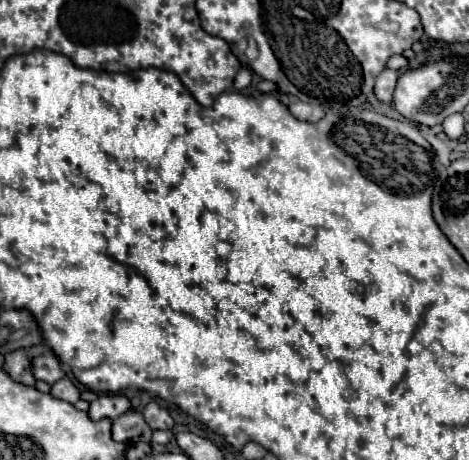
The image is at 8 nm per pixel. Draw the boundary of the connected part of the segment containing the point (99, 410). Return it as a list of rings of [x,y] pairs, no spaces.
[[[111,393],[111,395],[99,395],[91,407],[89,407],[89,417],[93,421],[99,421],[99,419],[115,419],[119,415],[123,415],[125,411],[131,409],[131,403],[125,395],[117,395],[117,393]]]

